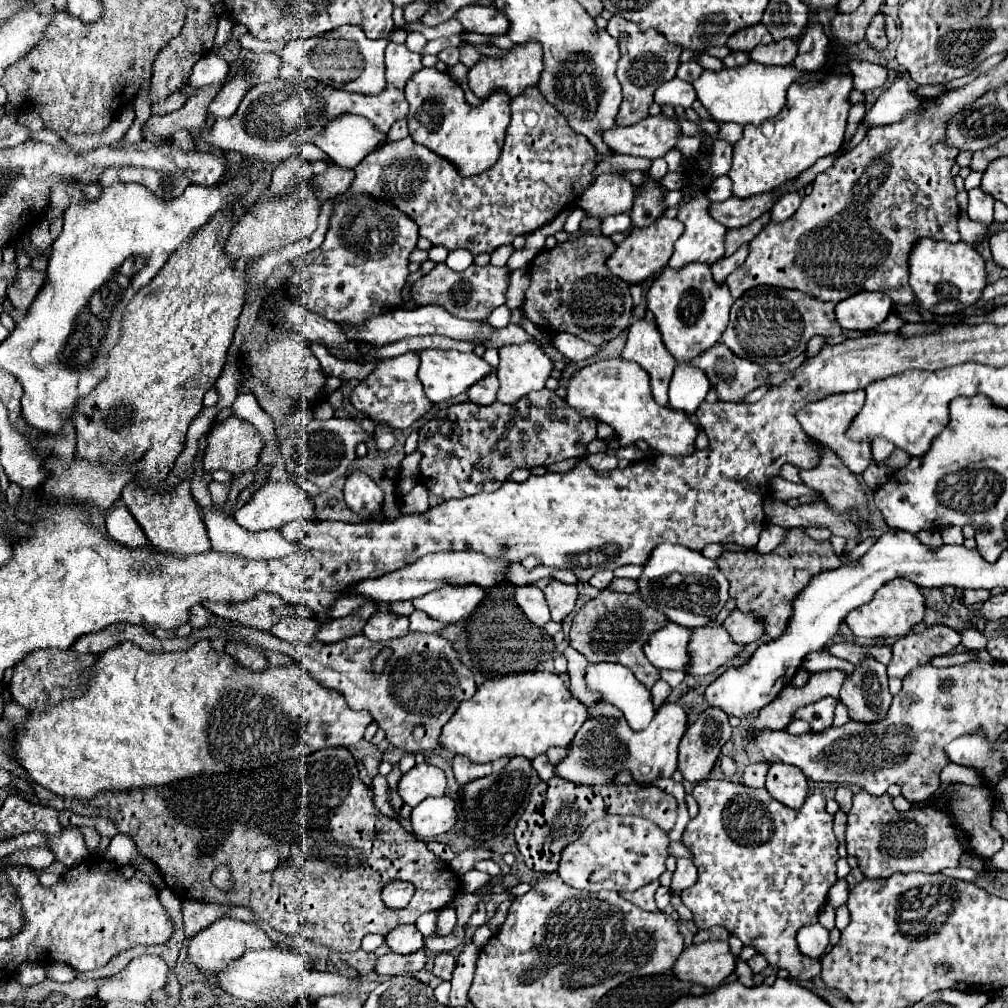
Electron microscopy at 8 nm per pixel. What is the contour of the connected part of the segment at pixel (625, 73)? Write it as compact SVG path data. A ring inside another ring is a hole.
M612 16L608 26L606 26L608 34L618 42L620 48L620 64L618 64L618 80L622 84L622 92L624 92L624 100L620 106L620 112L616 116L616 124L618 126L632 126L638 124L640 120L650 116L650 106L654 104L654 90L672 80L676 76L678 64L680 64L680 52L682 48L678 44L668 42L660 32L656 30L648 30L648 32L640 32L636 28L636 24L620 18L620 16Z

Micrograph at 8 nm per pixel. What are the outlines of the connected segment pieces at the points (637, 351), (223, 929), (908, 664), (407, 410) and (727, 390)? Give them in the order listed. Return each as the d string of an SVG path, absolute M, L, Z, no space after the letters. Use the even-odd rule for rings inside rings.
M638 318L628 328L628 342L622 352L624 360L638 362L652 380L652 394L660 406L668 404L668 384L676 368L676 358L662 344L654 318Z
M224 916L224 918L218 918L216 922L212 922L208 928L198 932L190 940L188 958L202 972L216 972L216 970L222 970L232 960L240 958L246 950L258 950L258 948L270 948L270 946L272 946L270 938L258 924L250 924L250 922L242 922L242 920Z
M936 624L922 634L908 634L894 642L892 662L888 664L888 678L904 678L912 668L928 664L932 656L946 656L960 646L960 632Z
M406 352L396 358L386 358L376 366L376 370L368 378L364 378L354 388L354 392L350 394L350 402L354 404L356 410L368 414L374 422L386 422L400 430L408 428L432 406L432 402L424 396L420 382L416 380L416 370L418 370L418 360L414 352Z
M720 342L700 352L688 364L706 372L712 390L724 402L744 402L752 390L760 388L770 378L770 372L762 366L734 356L732 350Z

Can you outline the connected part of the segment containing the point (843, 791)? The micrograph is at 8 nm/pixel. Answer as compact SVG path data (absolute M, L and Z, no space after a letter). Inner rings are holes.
M844 786L836 788L836 796L834 796L834 800L838 802L838 806L840 806L842 812L848 812L850 806L852 806L852 790L850 790L850 788L844 788Z

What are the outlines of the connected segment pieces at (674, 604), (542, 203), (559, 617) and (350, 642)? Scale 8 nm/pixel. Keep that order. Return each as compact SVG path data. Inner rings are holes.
M660 544L652 550L644 564L644 572L638 578L638 596L648 606L660 610L668 620L692 630L712 622L724 608L728 600L728 580L718 570L716 562L702 552L676 544Z
M530 86L512 100L512 120L506 142L492 168L476 176L462 176L450 160L414 142L410 136L398 142L384 142L354 168L356 178L350 188L322 204L318 230L306 240L278 252L284 262L298 260L322 244L338 202L354 196L372 196L410 216L418 224L420 236L428 238L434 246L440 244L448 252L464 248L472 252L472 256L482 252L490 254L498 246L512 244L516 236L542 228L552 222L562 208L572 206L594 182L598 162L598 152L588 138L574 132L564 116L540 96L538 88Z
M550 580L544 594L552 612L552 620L556 622L562 622L574 610L578 600L578 588L574 584L564 584L558 580Z
M222 622L230 626L248 646L256 650L274 650L294 658L314 680L326 688L336 688L346 696L346 702L352 710L368 710L378 726L386 732L386 738L392 746L406 752L436 750L438 736L442 726L450 720L462 700L468 700L476 692L476 682L472 672L460 662L456 650L448 640L426 634L426 632L408 632L406 636L372 642L364 634L350 636L336 644L324 644L314 640L312 644L292 644L284 642L270 632L256 632L250 628L240 628L238 624ZM382 648L392 648L394 654L384 668L380 678L370 676L370 660Z

